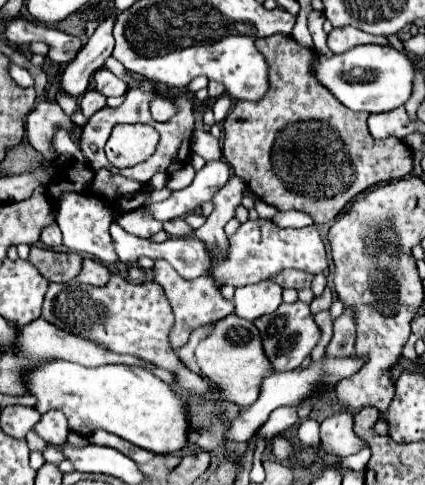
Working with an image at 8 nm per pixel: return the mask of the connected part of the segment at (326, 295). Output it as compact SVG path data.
M326 288L320 296L316 296L316 298L312 300L312 304L310 304L312 314L318 314L318 312L322 312L322 310L328 310L330 304L332 304L332 292L330 292L330 288Z

